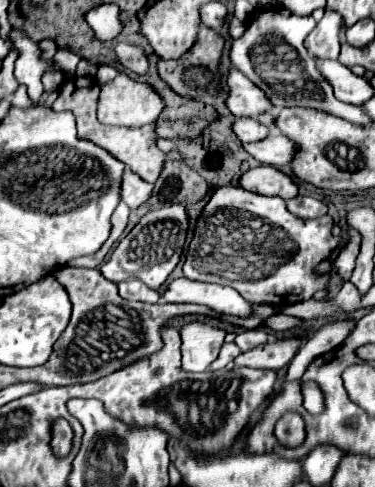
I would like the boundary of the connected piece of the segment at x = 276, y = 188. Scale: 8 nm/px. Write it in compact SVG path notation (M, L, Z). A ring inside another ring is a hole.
M258 166L258 168L248 170L240 178L240 186L250 192L280 196L284 200L296 198L298 194L298 184L288 174L284 174L282 170L274 166Z

